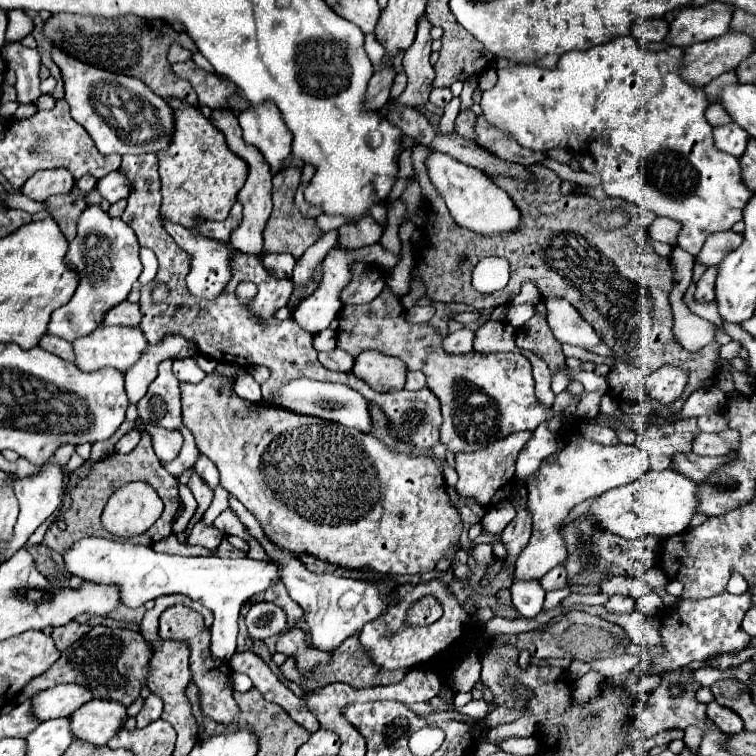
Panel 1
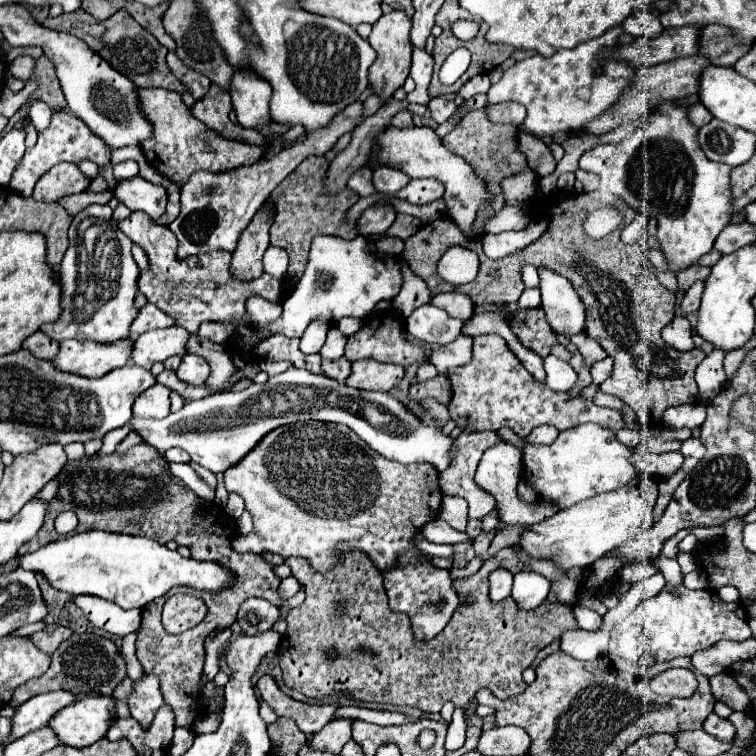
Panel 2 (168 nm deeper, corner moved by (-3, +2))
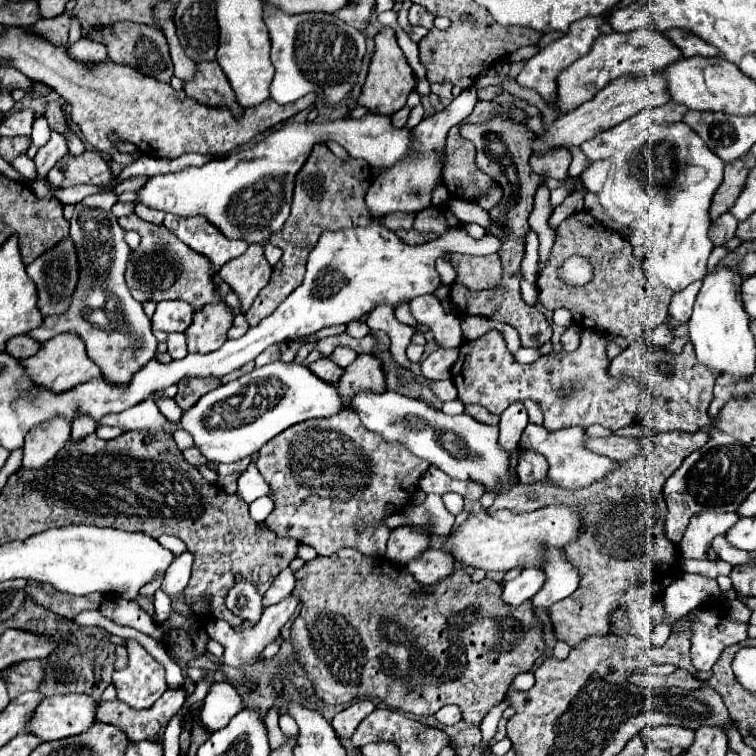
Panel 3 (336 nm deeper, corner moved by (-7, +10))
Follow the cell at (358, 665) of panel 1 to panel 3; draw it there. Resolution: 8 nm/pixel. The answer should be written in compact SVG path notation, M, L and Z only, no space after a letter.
M342 548L338 550L336 554L332 556L316 556L314 560L306 562L298 572L296 572L296 590L294 594L302 598L302 610L298 614L298 618L294 620L292 624L292 644L294 644L294 652L296 652L296 660L298 664L304 668L308 680L312 682L314 686L314 694L328 702L328 704L346 704L348 700L356 700L356 698L362 698L362 696L370 696L370 698L378 698L382 702L386 702L388 706L396 708L396 710L404 710L404 712L412 712L412 714L420 714L420 716L428 716L428 714L434 714L438 712L442 706L446 704L456 704L460 710L462 710L462 716L464 716L464 722L472 724L472 726L480 726L484 716L504 700L506 696L506 690L508 690L508 684L514 680L516 674L520 672L528 672L532 668L532 664L536 662L536 658L542 656L544 652L544 644L542 644L542 622L540 618L536 616L534 612L534 606L532 602L524 602L522 606L514 608L510 604L504 604L504 600L500 600L500 584L490 580L490 578L484 578L480 582L472 582L470 574L464 570L464 568L458 568L452 576L440 580L438 584L432 584L430 586L430 598L414 598L412 596L412 590L420 588L420 584L414 580L414 576L406 570L406 568L400 568L396 564L392 564L390 560L386 558L368 558L364 554L360 554L358 550L354 548Z

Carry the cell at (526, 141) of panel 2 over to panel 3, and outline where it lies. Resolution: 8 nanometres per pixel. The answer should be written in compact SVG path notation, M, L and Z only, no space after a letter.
M550 148L548 152L540 152L540 156L532 156L530 168L536 174L564 180L568 176L570 162L572 162L572 154L568 148Z

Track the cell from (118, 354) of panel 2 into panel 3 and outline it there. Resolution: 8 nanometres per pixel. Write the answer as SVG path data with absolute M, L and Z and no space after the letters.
M66 332L66 334L58 334L54 338L50 338L48 342L44 342L40 346L40 350L32 356L32 358L26 358L22 360L22 364L28 368L28 374L30 378L38 384L38 386L44 386L44 388L50 388L54 392L64 392L64 390L70 390L82 382L88 382L90 378L98 378L102 376L100 368L90 360L90 356L86 354L86 348L84 348L84 342L72 334L72 332Z

